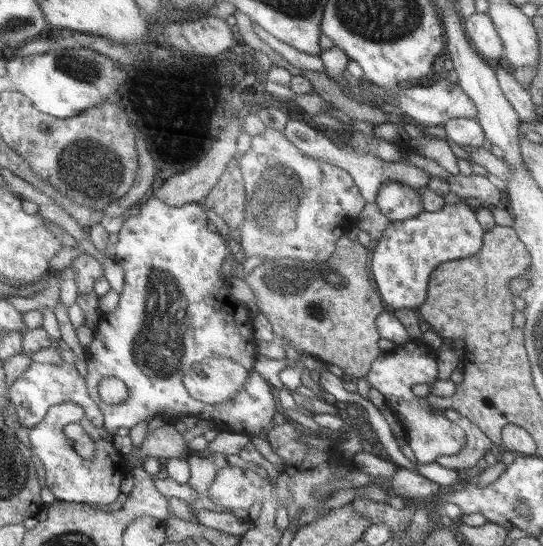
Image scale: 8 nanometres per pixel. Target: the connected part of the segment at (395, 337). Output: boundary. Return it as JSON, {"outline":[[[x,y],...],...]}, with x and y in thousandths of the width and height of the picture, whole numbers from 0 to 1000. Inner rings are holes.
{"outline":[[[858,372],[820,374],[805,388],[781,386],[762,399],[722,405],[700,440],[689,443],[685,505],[713,560],[713,568],[692,582],[702,619],[720,623],[729,634],[750,628],[757,612],[722,570],[740,564],[764,568],[785,551],[788,520],[805,487],[823,478],[869,471],[891,449],[890,429],[895,425],[875,403],[873,383]]]}

